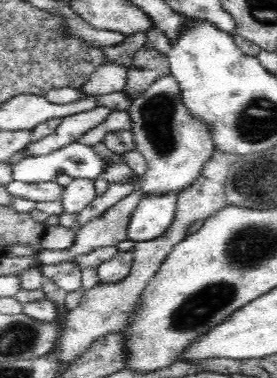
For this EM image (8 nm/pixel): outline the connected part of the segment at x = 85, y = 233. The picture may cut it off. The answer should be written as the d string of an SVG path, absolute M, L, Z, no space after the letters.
M136 188L132 194L122 198L120 202L116 202L112 208L109 208L104 214L99 215L96 218L87 222L84 226L78 228L76 238L74 238L74 244L66 250L50 250L42 248L39 253L35 256L39 265L55 265L63 262L72 261L74 257L88 254L93 250L106 247L114 246L118 242L124 242L128 240L128 224L130 224L130 218L132 213L136 210L138 202L142 200L143 192Z

